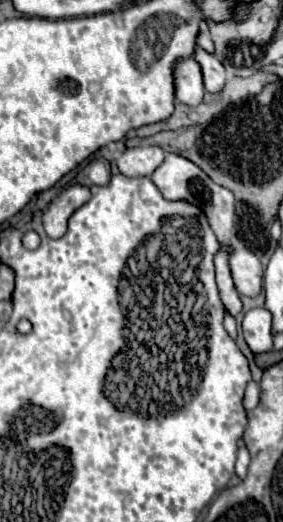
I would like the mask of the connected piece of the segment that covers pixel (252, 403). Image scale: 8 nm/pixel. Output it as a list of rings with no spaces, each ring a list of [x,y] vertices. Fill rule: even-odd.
[[[250,382],[246,386],[246,396],[244,396],[244,408],[246,410],[252,410],[258,406],[258,400],[260,400],[260,386],[256,382]]]

